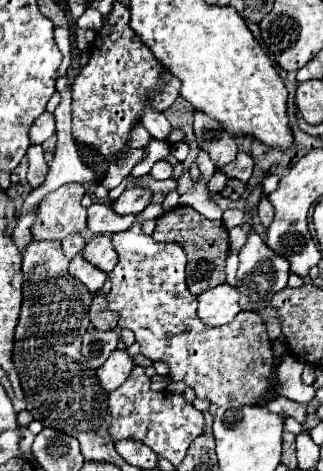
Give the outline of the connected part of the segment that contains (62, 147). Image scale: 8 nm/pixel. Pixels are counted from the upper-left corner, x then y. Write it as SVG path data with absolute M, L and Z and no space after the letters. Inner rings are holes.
M65 75L57 79L57 91L59 91L59 95L61 95L61 103L59 103L57 109L55 109L55 121L57 121L57 147L55 147L55 157L53 157L53 163L49 165L49 175L47 175L45 183L43 183L41 187L33 189L33 191L27 195L21 213L27 213L29 209L33 209L33 205L37 205L47 193L59 189L59 187L65 185L65 183L73 183L73 181L77 181L77 183L97 181L95 173L81 161L79 151L77 151L77 145L75 145L73 139L71 139L71 83L69 83L69 79L67 79Z

